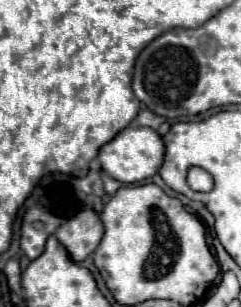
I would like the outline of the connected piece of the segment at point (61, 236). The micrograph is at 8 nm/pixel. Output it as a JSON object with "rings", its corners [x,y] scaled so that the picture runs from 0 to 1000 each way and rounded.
{"rings":[[[340,684],[307,710],[274,717],[224,769],[274,808],[282,834],[307,853],[349,853],[415,795],[423,762],[432,736],[407,697],[382,684]]]}

